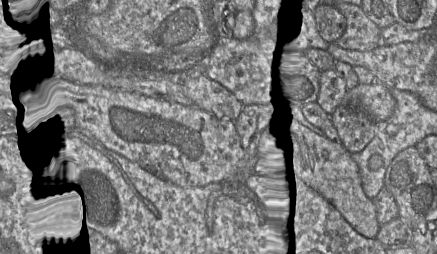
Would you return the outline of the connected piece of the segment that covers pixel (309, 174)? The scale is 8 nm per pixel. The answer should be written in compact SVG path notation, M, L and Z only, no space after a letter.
M283 120L281 141L286 147L289 172L329 201L357 233L375 238L381 225L373 201L362 189L359 167L351 153L341 143L315 134L292 120Z

